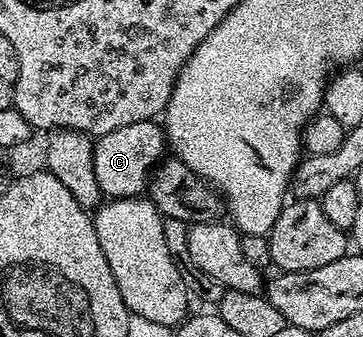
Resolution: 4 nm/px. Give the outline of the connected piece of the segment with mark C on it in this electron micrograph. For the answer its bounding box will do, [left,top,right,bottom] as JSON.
[93,120,166,200]

